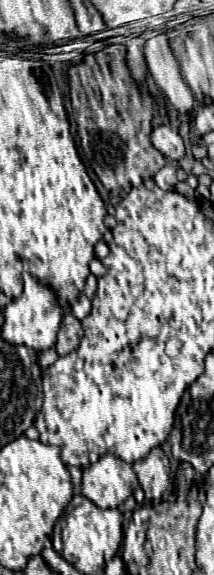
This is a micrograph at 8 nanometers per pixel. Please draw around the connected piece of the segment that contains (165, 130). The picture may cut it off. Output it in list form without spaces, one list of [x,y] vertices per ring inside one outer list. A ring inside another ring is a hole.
[[[158,126],[152,130],[152,144],[170,160],[180,160],[184,156],[184,140],[168,126]]]

